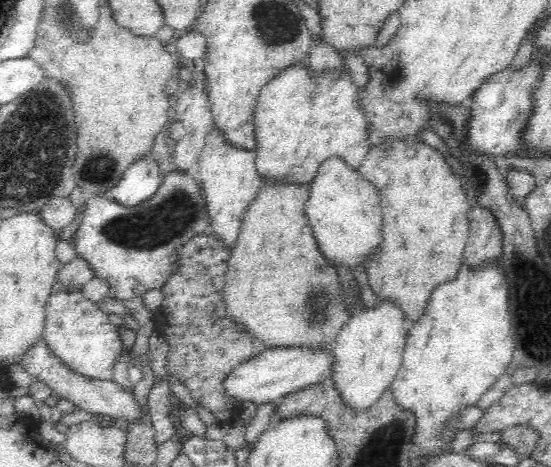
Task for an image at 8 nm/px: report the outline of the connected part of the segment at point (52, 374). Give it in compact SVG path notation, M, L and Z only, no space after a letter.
M43 337L38 338L25 349L25 352L18 357L17 363L20 363L24 371L28 371L34 380L45 383L58 397L72 401L76 409L89 411L110 423L116 419L130 421L139 418L139 409L133 395L124 393L112 379L102 381L72 371L64 364L62 358L52 353Z

